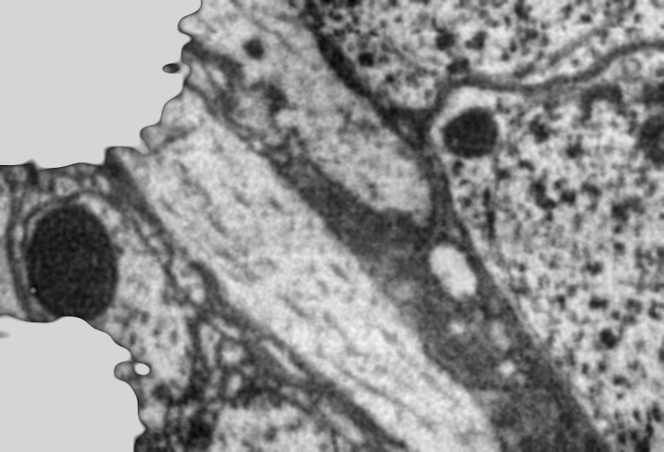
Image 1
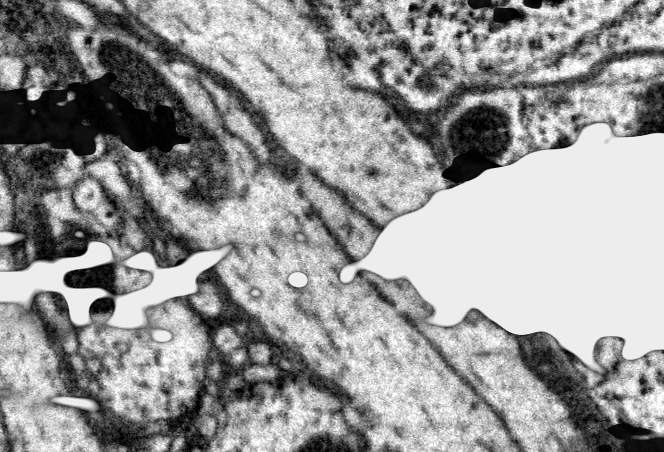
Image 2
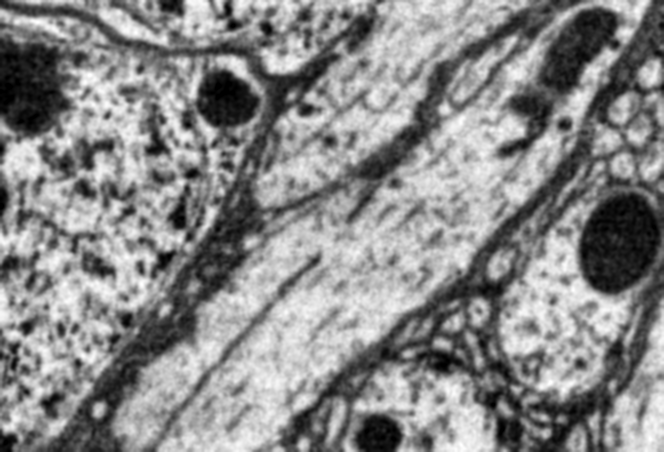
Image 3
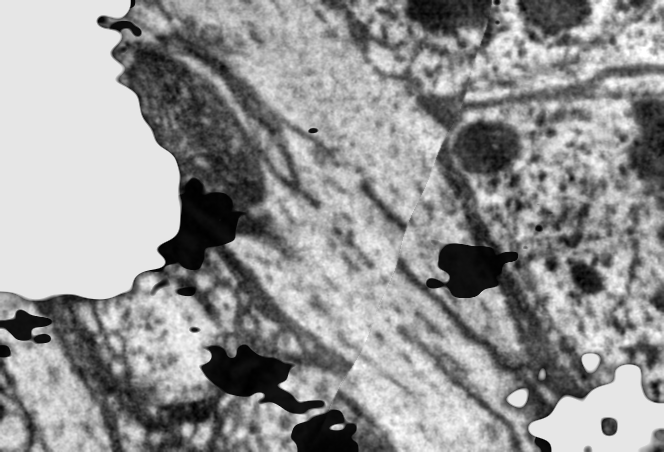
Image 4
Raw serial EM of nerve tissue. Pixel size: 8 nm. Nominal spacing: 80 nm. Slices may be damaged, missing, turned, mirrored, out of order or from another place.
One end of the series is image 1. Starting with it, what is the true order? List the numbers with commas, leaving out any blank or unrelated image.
1, 3, 2, 4

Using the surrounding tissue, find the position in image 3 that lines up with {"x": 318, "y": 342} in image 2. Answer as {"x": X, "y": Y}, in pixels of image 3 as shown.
{"x": 379, "y": 311}

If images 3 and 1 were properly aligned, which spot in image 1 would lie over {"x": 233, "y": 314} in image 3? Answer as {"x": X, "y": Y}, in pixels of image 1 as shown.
{"x": 464, "y": 348}

